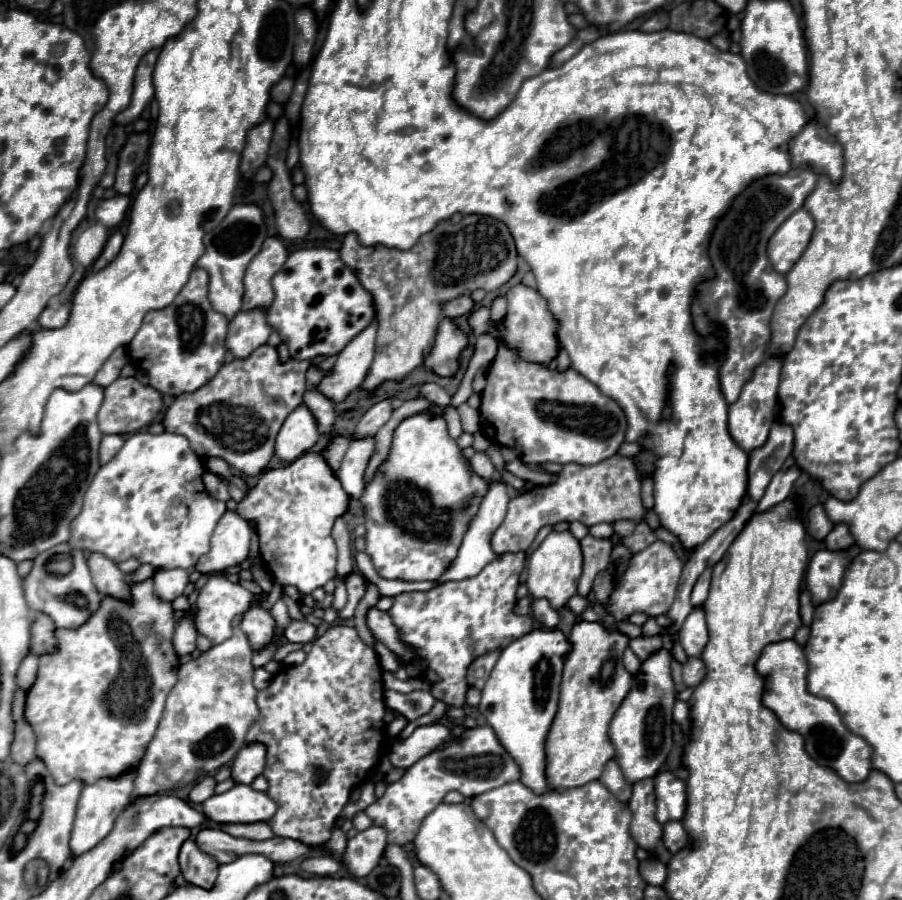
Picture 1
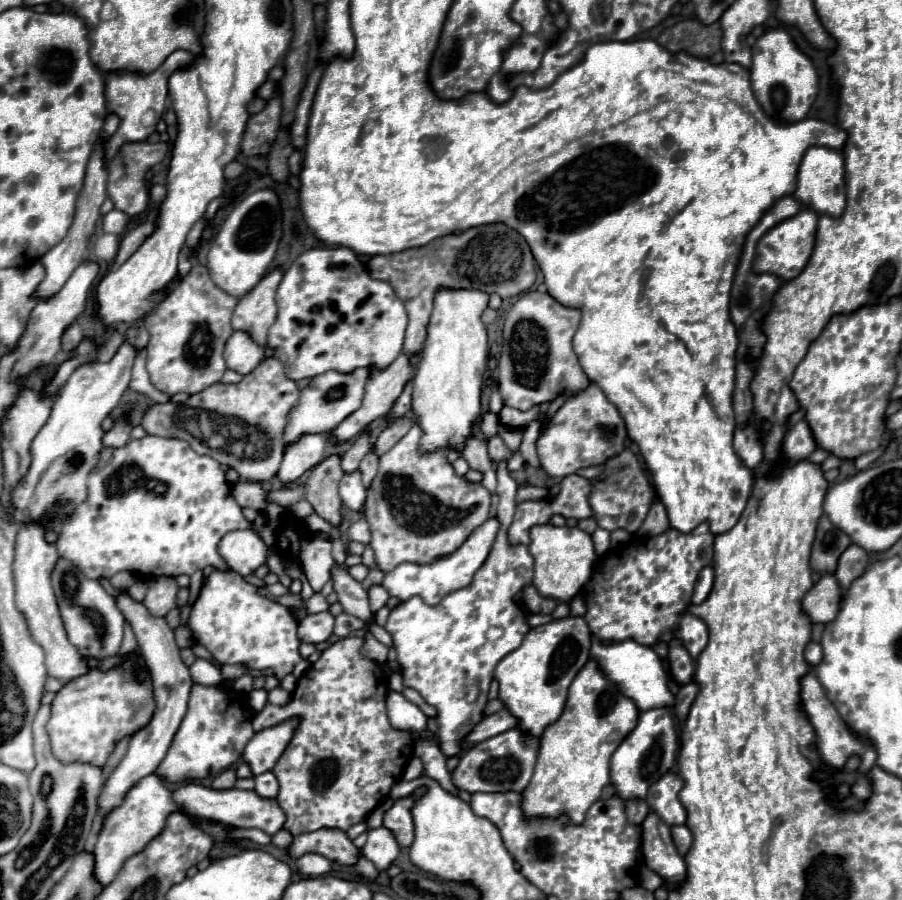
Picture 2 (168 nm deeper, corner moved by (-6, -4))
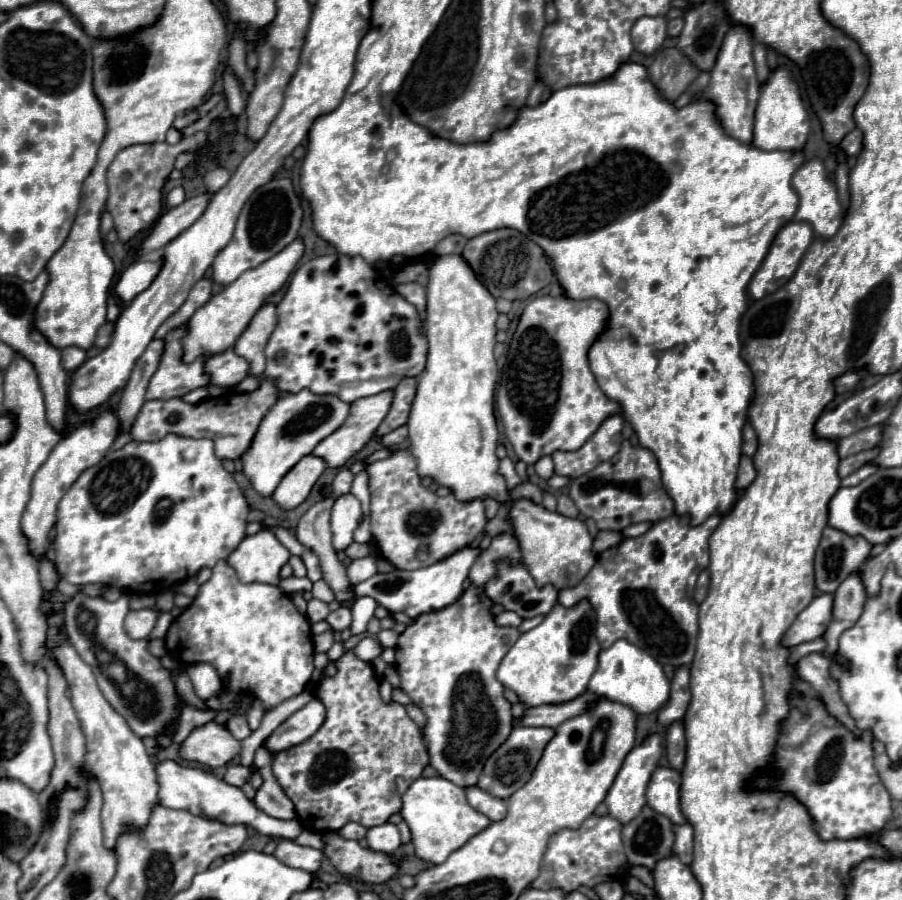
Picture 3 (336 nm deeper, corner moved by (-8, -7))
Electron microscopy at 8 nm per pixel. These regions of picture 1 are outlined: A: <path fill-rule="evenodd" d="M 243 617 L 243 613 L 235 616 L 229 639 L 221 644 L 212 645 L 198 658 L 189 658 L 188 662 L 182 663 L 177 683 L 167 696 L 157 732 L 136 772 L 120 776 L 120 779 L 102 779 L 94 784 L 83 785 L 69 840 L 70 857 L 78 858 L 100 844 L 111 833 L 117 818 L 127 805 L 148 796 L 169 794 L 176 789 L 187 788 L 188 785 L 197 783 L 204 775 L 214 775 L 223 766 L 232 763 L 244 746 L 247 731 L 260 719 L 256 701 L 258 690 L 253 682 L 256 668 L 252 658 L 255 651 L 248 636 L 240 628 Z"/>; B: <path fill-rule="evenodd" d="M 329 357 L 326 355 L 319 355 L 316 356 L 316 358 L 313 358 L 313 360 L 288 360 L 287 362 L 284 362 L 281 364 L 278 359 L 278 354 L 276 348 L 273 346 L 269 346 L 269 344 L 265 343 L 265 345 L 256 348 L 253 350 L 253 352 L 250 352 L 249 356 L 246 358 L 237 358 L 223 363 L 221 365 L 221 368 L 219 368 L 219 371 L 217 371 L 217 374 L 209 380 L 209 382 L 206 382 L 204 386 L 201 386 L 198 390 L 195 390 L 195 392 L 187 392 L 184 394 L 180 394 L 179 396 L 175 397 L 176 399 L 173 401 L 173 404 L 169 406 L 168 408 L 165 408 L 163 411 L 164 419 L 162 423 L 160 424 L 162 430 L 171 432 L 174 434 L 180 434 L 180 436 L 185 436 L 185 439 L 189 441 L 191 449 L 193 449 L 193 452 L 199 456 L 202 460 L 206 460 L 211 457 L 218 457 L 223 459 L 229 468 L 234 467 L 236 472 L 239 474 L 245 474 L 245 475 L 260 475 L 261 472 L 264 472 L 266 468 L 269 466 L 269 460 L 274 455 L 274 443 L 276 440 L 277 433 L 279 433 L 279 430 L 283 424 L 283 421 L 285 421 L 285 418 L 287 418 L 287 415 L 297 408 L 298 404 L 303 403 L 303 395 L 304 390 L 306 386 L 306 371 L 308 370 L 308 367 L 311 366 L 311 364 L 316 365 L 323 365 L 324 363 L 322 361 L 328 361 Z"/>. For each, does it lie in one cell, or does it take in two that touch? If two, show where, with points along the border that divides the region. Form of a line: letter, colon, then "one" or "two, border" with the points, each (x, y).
A: two, border (136, 772), (129, 797), (130, 804)
B: one

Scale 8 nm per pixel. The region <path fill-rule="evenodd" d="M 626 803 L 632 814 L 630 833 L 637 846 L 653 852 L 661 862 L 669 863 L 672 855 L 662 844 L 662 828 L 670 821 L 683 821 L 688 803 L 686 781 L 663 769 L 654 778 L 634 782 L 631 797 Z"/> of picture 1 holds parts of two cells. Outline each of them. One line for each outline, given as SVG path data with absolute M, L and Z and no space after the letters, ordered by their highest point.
M663 769L654 777L654 788L658 823L683 821L688 803L686 781Z
M654 778L634 782L632 794L626 802L632 814L630 833L640 848L657 855L663 863L669 863L672 855L662 844L662 828L656 820L656 796Z

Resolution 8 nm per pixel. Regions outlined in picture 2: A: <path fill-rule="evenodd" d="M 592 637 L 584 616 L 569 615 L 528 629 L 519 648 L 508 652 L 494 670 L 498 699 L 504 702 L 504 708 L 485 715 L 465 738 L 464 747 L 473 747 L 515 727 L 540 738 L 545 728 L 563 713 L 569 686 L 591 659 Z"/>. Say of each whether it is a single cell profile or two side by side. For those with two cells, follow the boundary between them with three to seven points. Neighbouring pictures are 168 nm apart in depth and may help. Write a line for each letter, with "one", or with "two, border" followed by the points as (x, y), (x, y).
A: two, border (504, 707), (517, 718), (518, 726)

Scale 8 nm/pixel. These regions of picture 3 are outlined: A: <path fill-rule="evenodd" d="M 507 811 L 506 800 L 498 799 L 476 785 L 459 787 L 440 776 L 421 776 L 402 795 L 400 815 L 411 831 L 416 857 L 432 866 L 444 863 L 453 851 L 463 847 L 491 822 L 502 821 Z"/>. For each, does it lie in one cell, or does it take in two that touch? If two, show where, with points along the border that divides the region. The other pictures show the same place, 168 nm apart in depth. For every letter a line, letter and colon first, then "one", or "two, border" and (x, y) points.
A: two, border (464, 787), (466, 800), (491, 821)

